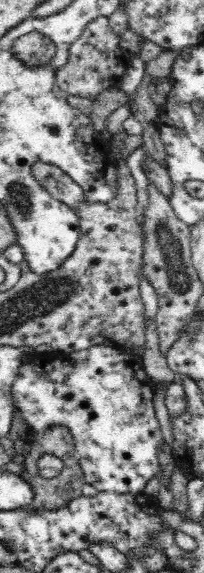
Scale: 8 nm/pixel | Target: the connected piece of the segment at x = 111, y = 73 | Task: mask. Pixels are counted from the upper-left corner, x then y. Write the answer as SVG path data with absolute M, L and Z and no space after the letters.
M108 17L92 20L70 46L68 62L56 70L58 87L68 95L94 99L100 92L118 89L122 84L125 70L128 68L132 53L123 50L118 43L120 37L112 31Z

